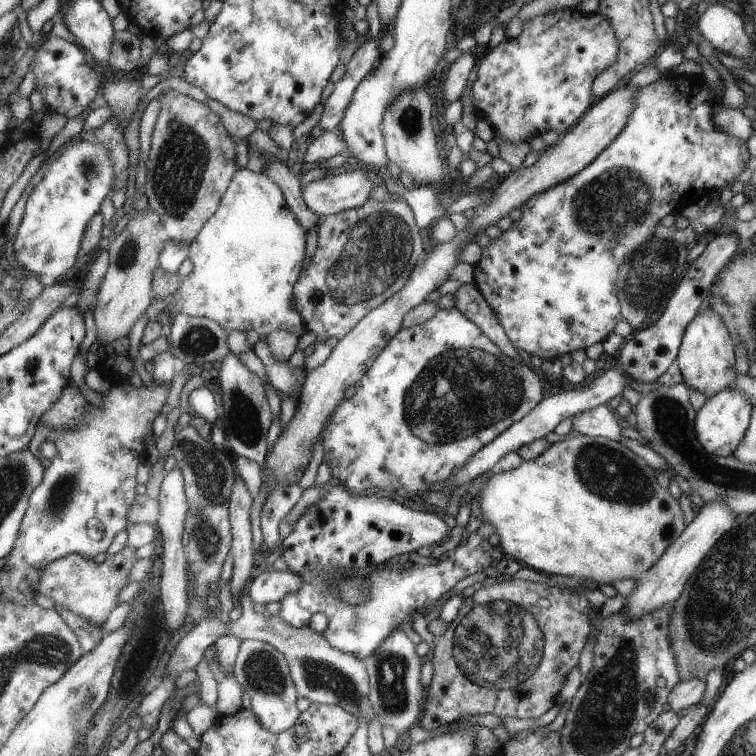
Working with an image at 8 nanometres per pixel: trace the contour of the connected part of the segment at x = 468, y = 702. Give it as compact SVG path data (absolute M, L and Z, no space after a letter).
M521 579L485 585L475 591L472 596L463 597L459 605L459 610L461 610L459 616L456 616L451 622L448 622L445 632L436 639L432 656L430 656L433 673L431 681L425 688L426 695L424 696L422 711L420 712L419 720L417 720L419 721L420 727L427 730L437 728L437 726L443 726L443 724L448 724L452 721L457 721L460 717L471 714L495 714L495 716L499 718L504 716L509 716L509 718L537 718L544 712L547 712L547 710L553 706L555 696L558 696L567 674L571 672L571 668L577 664L581 646L585 644L587 632L589 632L589 618L587 618L587 614L595 611L589 602L579 596L579 594L569 594L569 592L563 592L563 590L557 588L544 586L539 583L531 583Z

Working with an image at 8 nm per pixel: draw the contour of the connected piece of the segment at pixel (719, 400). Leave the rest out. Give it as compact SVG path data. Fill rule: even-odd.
M738 389L719 391L705 400L704 405L695 413L693 432L703 450L713 457L733 455L750 422L749 397Z

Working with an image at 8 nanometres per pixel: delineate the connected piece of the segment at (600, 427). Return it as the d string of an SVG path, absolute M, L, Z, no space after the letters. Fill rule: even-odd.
M597 405L595 408L587 409L571 418L572 434L605 437L617 442L620 438L623 438L621 427L617 423L617 416L605 405Z

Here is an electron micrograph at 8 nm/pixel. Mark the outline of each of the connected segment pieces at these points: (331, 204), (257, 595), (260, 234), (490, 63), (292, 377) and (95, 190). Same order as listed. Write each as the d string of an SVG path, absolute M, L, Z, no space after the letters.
M353 170L309 181L302 188L302 197L306 207L322 217L361 206L373 186L365 174Z
M260 568L249 580L246 593L251 602L267 604L279 601L289 593L295 593L302 586L302 578L291 571L275 571Z
M241 167L234 172L222 196L218 208L194 236L190 252L186 256L192 262L192 271L179 282L171 304L165 307L171 314L207 317L224 331L252 330L258 336L266 336L272 330L285 329L297 338L305 328L302 317L295 308L289 308L289 297L298 282L301 261L305 250L305 231L286 203L285 194L265 173L253 172Z
M576 7L553 8L538 16L523 20L522 28L517 36L514 36L513 38L505 37L497 44L497 46L492 48L487 47L479 60L476 72L477 79L472 82L471 86L469 86L469 91L467 92L471 101L471 106L474 108L473 112L475 117L476 119L485 119L489 123L489 126L492 129L492 138L496 141L497 145L503 143L519 144L520 142L530 140L533 136L539 136L545 131L555 131L560 135L563 135L582 118L585 112L587 112L597 100L592 93L592 84L600 73L605 71L610 64L615 62L618 51L619 40L616 37L614 28L612 27L610 20L607 20L607 17L604 17L599 13L584 13L583 11L579 11Z
M257 341L253 345L253 350L264 366L268 384L278 392L279 397L291 391L300 393L303 378L307 372L303 366L291 369L286 362L278 362L269 353L265 341Z
M78 140L48 165L39 184L27 196L22 220L10 245L13 258L21 264L23 273L29 271L48 281L57 278L59 282L73 266L86 224L91 215L99 211L99 198L107 194L109 180L114 178L106 148Z

